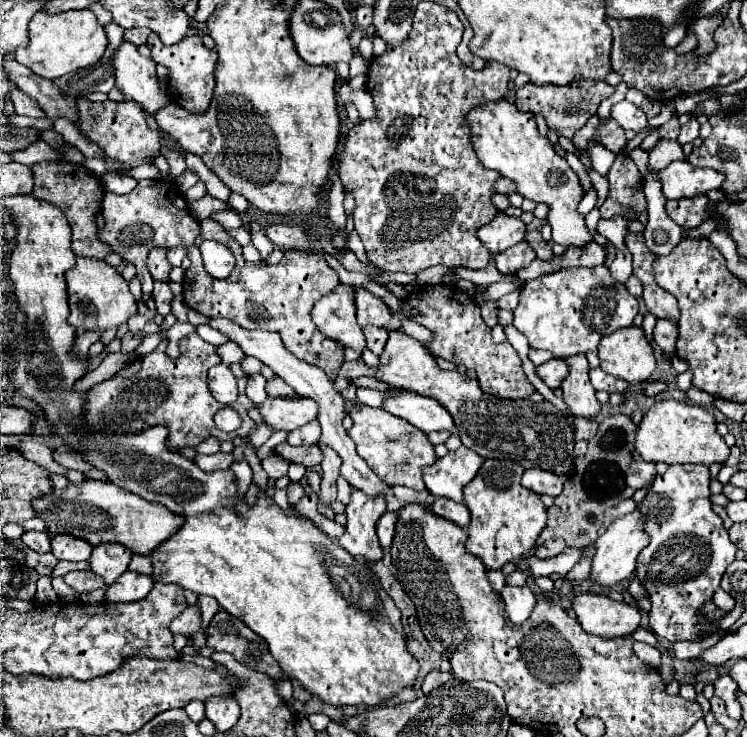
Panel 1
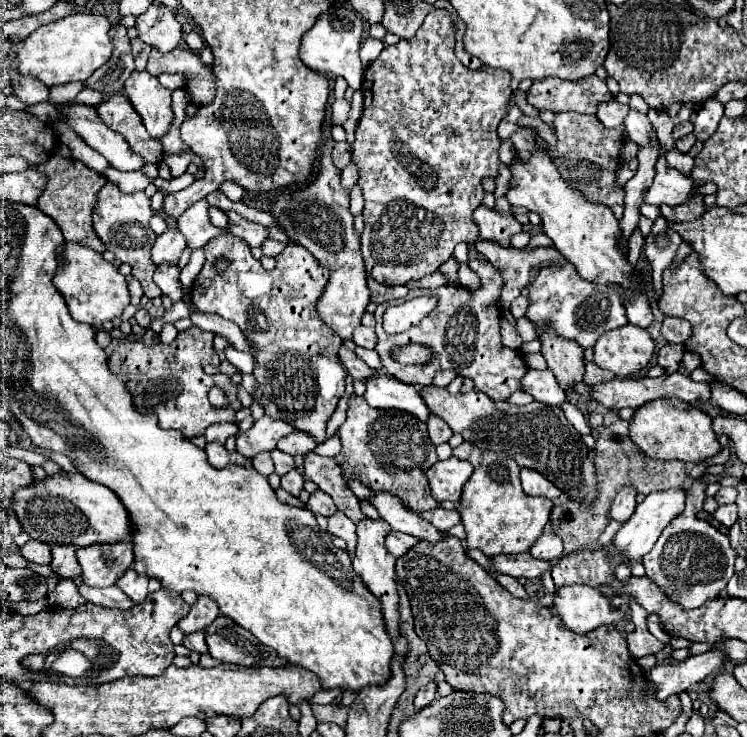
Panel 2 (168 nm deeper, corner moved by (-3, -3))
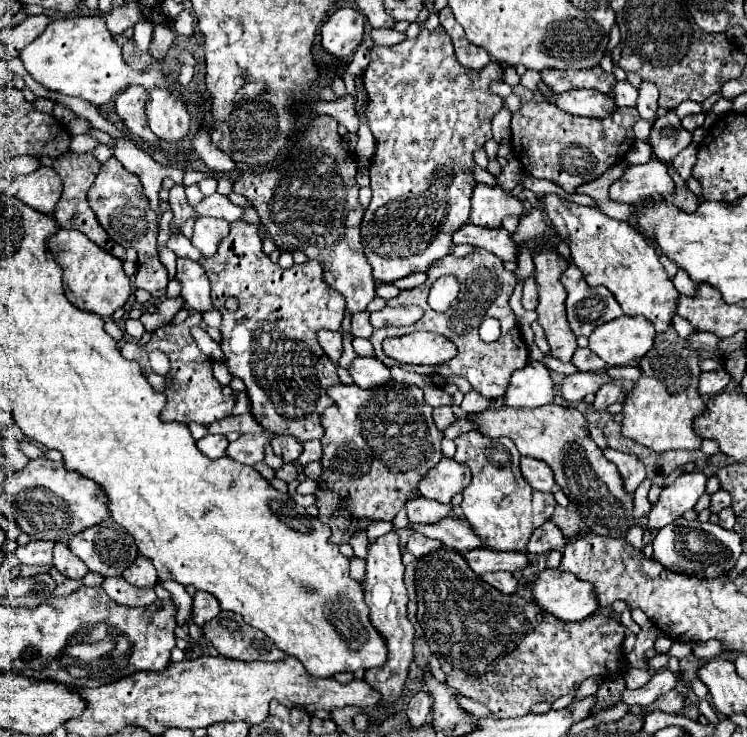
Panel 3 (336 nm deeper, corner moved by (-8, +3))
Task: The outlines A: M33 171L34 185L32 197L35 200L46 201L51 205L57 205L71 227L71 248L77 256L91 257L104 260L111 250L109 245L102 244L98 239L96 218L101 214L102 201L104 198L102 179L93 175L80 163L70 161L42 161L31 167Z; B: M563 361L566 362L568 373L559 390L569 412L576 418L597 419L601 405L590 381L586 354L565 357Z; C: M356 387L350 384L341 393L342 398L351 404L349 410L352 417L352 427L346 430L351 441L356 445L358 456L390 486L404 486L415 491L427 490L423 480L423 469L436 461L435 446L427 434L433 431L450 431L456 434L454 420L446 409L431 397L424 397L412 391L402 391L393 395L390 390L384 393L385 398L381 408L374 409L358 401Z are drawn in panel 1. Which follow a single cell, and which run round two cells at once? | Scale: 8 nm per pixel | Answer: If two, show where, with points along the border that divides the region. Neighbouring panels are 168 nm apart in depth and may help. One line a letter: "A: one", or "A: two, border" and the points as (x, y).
A: one
B: one
C: two, border (381, 408), (407, 420), (426, 434)

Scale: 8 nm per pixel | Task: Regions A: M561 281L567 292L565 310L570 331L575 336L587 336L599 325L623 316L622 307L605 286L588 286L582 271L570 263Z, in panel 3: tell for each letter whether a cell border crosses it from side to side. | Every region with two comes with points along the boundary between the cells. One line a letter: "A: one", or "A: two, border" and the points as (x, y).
A: one

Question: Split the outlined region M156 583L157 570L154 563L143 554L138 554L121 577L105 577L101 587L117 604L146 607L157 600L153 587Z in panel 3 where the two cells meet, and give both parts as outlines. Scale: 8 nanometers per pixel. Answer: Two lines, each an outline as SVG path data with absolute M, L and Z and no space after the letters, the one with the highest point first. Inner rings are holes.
M138 554L134 562L125 568L121 578L139 589L152 589L157 583L157 570L150 558Z
M105 577L101 587L108 597L129 607L146 607L157 600L154 587L152 589L139 589L121 577Z

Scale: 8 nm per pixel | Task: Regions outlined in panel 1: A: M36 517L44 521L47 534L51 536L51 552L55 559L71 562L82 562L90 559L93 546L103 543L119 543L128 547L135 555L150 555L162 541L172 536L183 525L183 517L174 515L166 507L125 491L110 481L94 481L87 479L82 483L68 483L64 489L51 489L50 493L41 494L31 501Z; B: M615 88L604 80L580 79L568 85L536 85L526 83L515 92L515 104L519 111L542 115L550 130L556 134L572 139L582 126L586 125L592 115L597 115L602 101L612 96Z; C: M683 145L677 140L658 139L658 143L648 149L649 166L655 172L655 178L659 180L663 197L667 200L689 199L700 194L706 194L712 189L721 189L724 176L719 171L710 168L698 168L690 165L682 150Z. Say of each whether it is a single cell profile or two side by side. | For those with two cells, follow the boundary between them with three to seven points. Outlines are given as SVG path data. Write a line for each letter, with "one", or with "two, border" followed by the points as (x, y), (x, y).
A: two, border (51, 536), (64, 533), (87, 540), (93, 545)
B: one
C: two, border (684, 160), (673, 160), (655, 172)

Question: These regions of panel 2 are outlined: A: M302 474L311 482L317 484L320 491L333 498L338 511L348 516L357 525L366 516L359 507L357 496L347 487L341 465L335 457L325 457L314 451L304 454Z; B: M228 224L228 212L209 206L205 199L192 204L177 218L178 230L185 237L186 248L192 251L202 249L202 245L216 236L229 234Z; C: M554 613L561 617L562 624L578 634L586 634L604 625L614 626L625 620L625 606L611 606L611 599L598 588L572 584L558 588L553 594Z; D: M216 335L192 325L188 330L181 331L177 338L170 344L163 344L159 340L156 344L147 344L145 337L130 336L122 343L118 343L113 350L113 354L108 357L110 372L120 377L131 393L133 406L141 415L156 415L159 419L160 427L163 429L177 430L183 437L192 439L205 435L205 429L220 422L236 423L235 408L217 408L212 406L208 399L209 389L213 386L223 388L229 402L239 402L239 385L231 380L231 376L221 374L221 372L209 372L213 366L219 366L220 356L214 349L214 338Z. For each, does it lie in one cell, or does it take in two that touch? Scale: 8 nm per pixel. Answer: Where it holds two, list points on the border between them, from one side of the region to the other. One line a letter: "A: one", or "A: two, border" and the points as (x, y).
A: one
B: two, border (210, 206), (207, 209), (210, 220), (217, 226), (227, 227)
C: one
D: one

